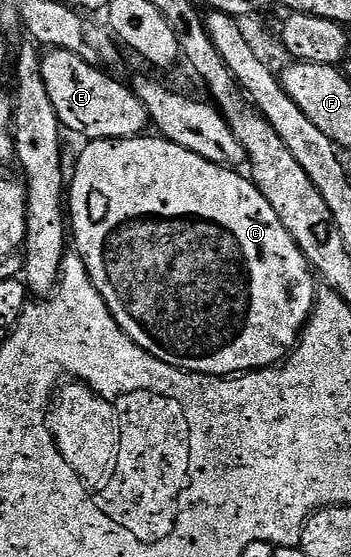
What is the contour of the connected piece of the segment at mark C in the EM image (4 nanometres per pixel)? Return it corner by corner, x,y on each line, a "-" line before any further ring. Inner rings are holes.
138,137
136,139
94,139
84,144
85,148
80,148
77,157
77,167
71,172
71,178
67,183
67,219
71,224
71,243
75,246
76,254
80,255
83,265
89,274
89,280
93,282
93,287
101,294
103,301
107,305
107,309
115,317
117,324
123,329
123,333
127,333
127,337
131,337
131,341
135,345
139,345
139,349
143,349
147,353
151,353
151,357
155,357
159,361
163,361
167,365
171,365
180,371
191,371
195,375
216,375
218,377
236,377
245,374
246,371
263,371
267,367
276,367
288,356
289,352
297,345
297,340
301,337
301,330
304,329
305,323
309,320
310,313
313,312
313,300
315,298
315,286
313,287
313,279
315,283
315,275
309,266
309,262
303,257
303,253
295,245
295,241
291,237
291,233
287,233
287,229
283,229
283,221
279,221
279,217
275,213
275,209
271,209
271,205
267,201
267,197
263,197
263,193
259,193
259,189
253,184
252,178
246,177
240,170
222,167
219,163
212,163
203,157
199,157
195,153
191,153
187,149
183,149
179,145
175,145
169,139
160,137
152,137
153,139
145,139
146,137

